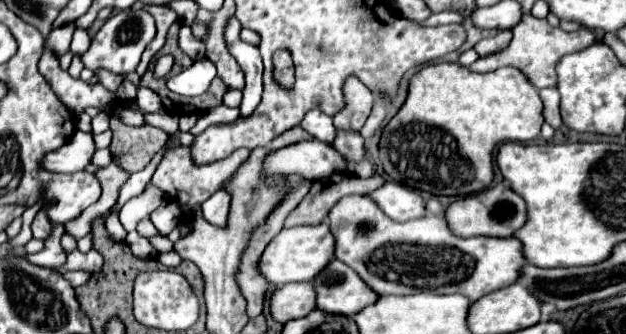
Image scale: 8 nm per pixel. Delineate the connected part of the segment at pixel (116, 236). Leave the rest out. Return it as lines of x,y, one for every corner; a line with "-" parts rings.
112,213
105,222
105,226
114,241
124,241
127,235
120,223
118,214

